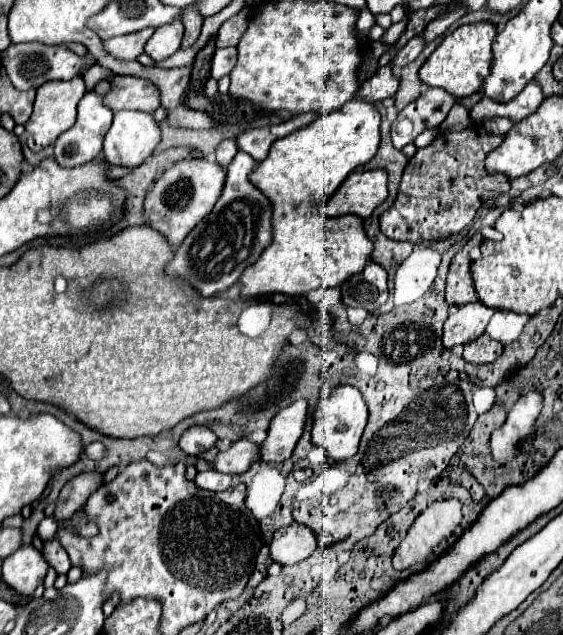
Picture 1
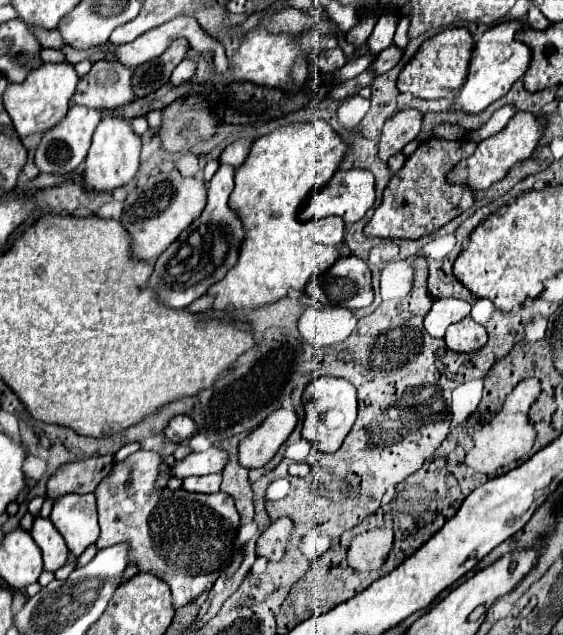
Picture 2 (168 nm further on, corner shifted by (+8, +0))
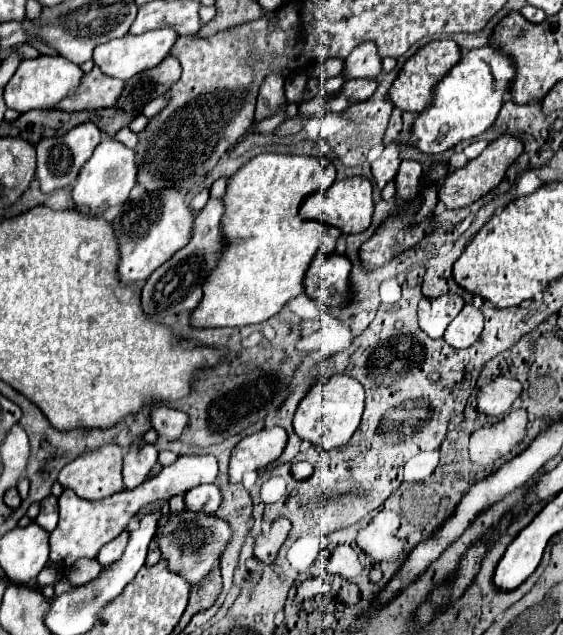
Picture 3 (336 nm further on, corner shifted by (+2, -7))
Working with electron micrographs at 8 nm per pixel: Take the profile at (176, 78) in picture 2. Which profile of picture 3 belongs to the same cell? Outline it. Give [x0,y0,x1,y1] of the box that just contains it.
[142,96,168,118]

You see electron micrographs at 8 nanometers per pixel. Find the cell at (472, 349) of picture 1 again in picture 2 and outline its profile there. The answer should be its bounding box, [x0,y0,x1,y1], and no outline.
[444,315,488,353]

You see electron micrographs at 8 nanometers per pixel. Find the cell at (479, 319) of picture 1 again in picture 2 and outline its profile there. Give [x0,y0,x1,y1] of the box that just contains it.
[424,297,472,337]

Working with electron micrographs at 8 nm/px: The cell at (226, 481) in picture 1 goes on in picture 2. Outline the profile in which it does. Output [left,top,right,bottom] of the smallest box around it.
[182,473,220,493]

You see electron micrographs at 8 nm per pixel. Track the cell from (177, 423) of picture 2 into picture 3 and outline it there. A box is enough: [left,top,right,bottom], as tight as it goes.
[152,404,190,440]

